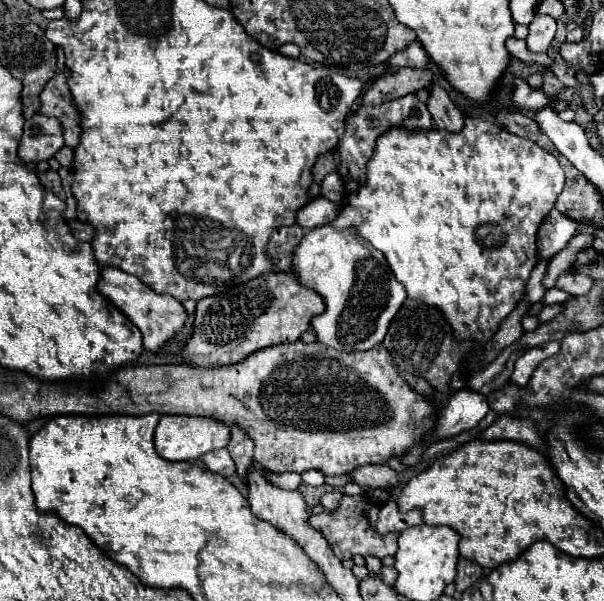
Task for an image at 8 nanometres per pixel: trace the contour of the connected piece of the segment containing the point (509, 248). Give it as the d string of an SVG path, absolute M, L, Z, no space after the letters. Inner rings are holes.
M467 116L465 128L459 134L451 134L445 130L431 130L431 132L405 132L393 128L391 132L383 134L375 146L375 156L371 158L371 164L367 164L367 182L363 188L355 190L351 196L345 198L339 218L333 222L335 228L349 228L355 226L357 232L369 240L377 250L381 250L395 274L395 278L405 286L407 294L413 300L423 300L425 304L431 304L433 308L443 310L443 316L447 316L447 322L451 324L455 332L455 342L479 342L485 344L493 338L493 334L499 330L501 322L519 306L519 302L525 298L525 286L529 282L531 270L537 266L537 228L543 222L543 218L553 210L553 204L557 196L561 194L565 184L563 168L559 166L557 158L543 148L539 148L533 140L519 138L503 128L499 128L493 122L471 118Z

